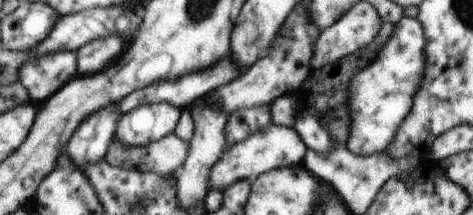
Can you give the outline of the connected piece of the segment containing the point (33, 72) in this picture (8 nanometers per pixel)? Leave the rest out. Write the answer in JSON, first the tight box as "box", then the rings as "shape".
{"box":[20,51,77,101],"shape":[[[64,51],[43,59],[35,57],[24,67],[25,73],[21,73],[20,81],[29,89],[31,99],[47,101],[77,75],[77,54]]]}

